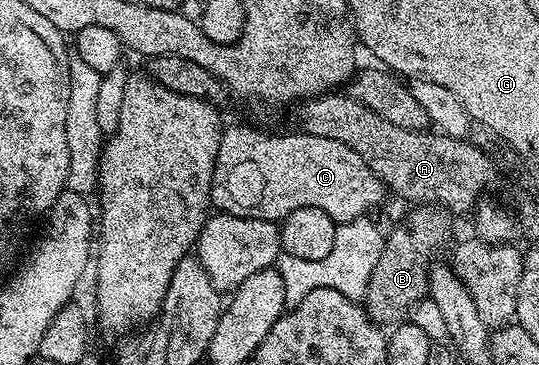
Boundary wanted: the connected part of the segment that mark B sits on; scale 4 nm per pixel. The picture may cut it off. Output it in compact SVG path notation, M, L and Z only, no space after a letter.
M419 204L415 210L392 234L383 240L381 260L369 276L369 288L365 299L365 309L374 322L380 324L399 324L415 309L417 303L424 301L429 294L431 253L447 242L451 234L452 215L438 204Z

